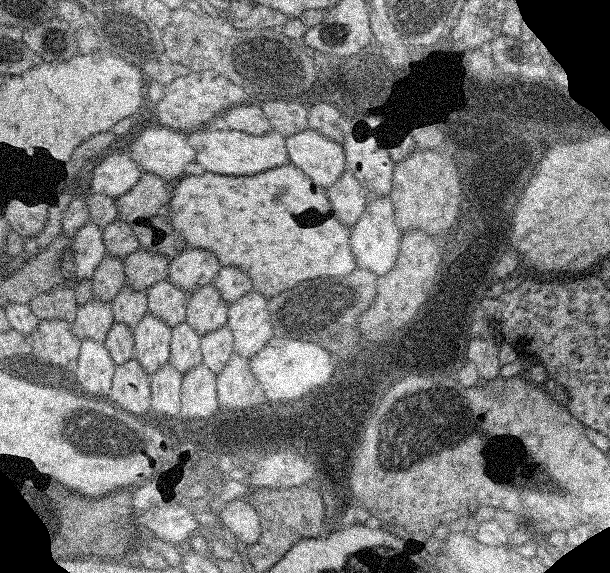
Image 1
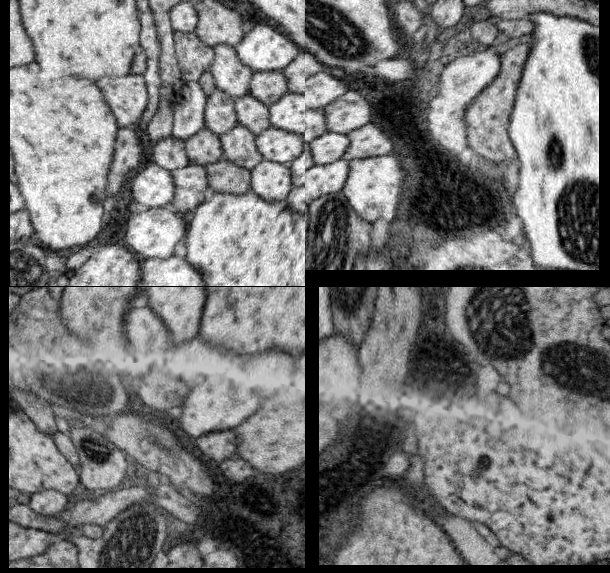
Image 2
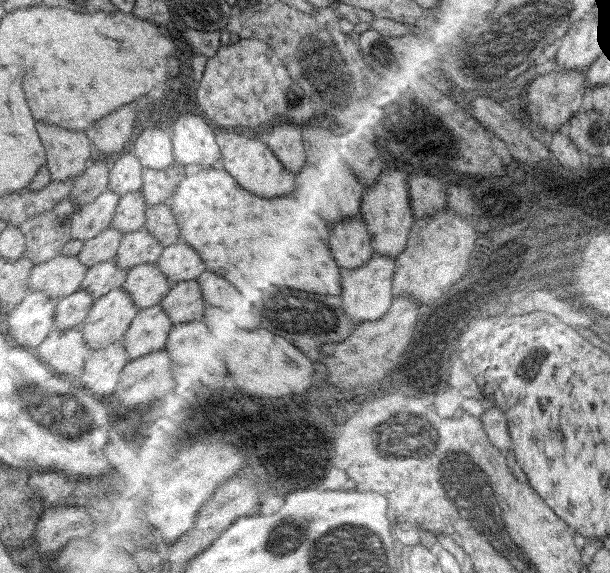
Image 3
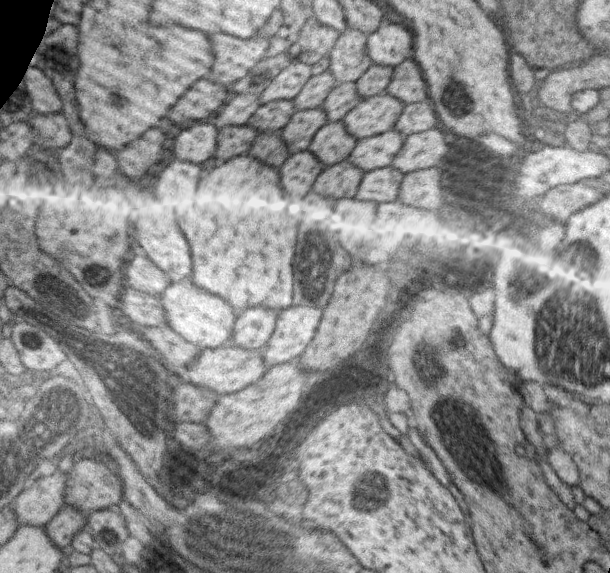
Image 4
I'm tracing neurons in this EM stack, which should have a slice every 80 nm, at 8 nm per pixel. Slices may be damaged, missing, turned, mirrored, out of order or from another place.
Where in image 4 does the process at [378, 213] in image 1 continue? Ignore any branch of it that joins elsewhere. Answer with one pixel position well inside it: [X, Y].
[294, 329]

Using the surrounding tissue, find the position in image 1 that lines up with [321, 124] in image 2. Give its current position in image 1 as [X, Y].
[191, 370]

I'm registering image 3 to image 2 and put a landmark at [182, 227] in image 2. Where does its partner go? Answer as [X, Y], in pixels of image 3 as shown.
[198, 165]

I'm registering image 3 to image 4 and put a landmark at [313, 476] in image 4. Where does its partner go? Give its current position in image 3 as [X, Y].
[508, 313]

